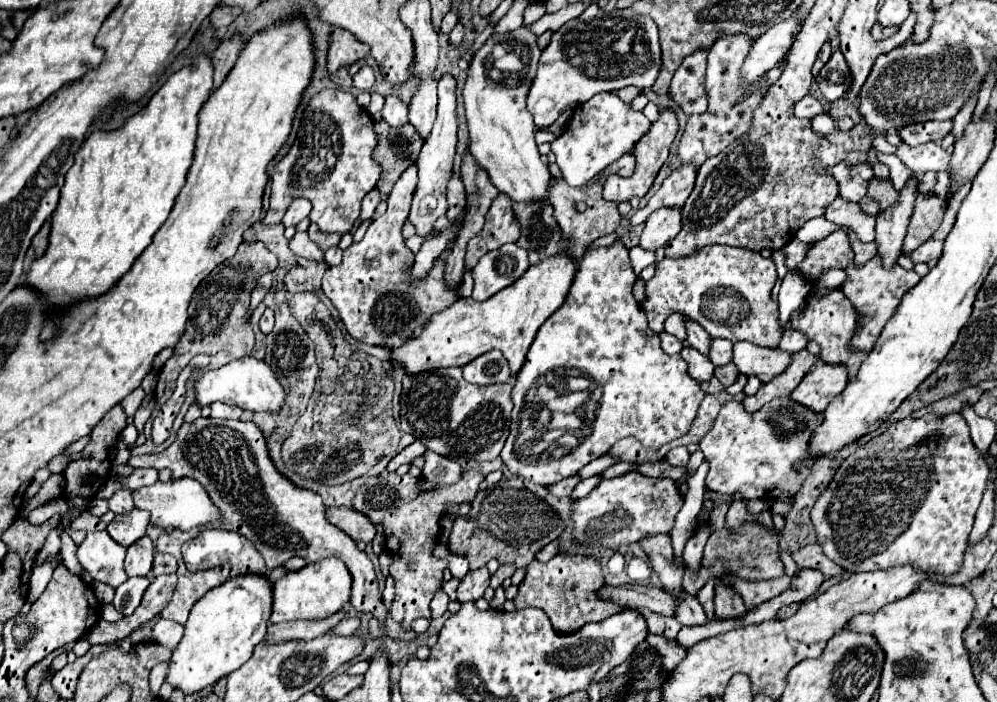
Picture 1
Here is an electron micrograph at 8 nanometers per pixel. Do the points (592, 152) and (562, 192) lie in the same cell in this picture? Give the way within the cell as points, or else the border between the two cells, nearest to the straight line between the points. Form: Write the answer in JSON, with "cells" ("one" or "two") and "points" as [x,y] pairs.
{"cells":"two","points":[[563,177],[570,187],[580,188],[593,178],[596,178],[605,168],[608,168],[614,161],[623,157],[626,153],[633,153]]}

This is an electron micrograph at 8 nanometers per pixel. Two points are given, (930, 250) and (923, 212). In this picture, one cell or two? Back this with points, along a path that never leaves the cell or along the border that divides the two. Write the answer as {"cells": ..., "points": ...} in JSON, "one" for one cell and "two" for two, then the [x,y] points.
{"cells":"two","points":[[908,254],[912,253],[912,251],[915,251],[918,247],[920,247],[920,245],[923,245],[926,241],[928,241],[928,239],[933,238]]}

